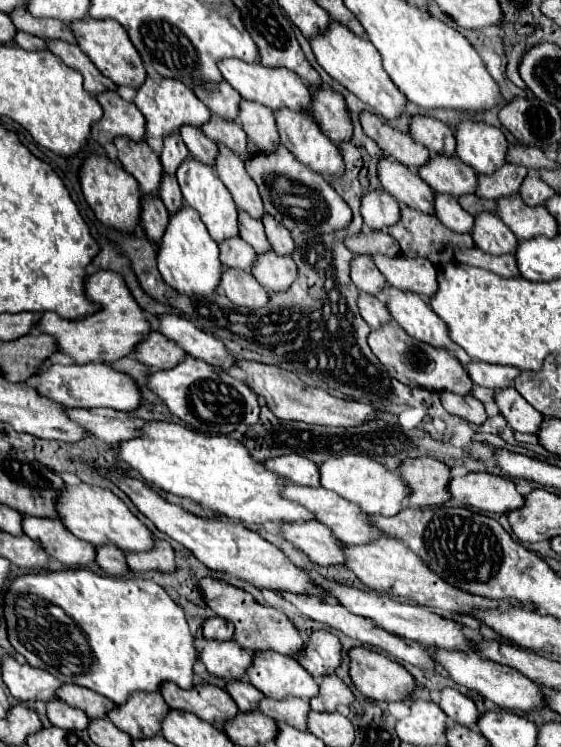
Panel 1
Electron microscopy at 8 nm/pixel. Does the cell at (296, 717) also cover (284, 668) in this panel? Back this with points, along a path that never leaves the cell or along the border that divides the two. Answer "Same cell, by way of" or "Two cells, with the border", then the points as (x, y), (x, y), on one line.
Two cells, with the border (264, 697), (274, 698), (275, 700), (283, 700), (283, 698), (294, 696), (295, 698), (309, 700)

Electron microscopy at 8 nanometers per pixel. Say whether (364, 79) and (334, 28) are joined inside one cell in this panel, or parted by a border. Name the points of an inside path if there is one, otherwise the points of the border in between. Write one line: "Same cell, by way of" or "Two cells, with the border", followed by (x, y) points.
Same cell, by way of (344, 54)

